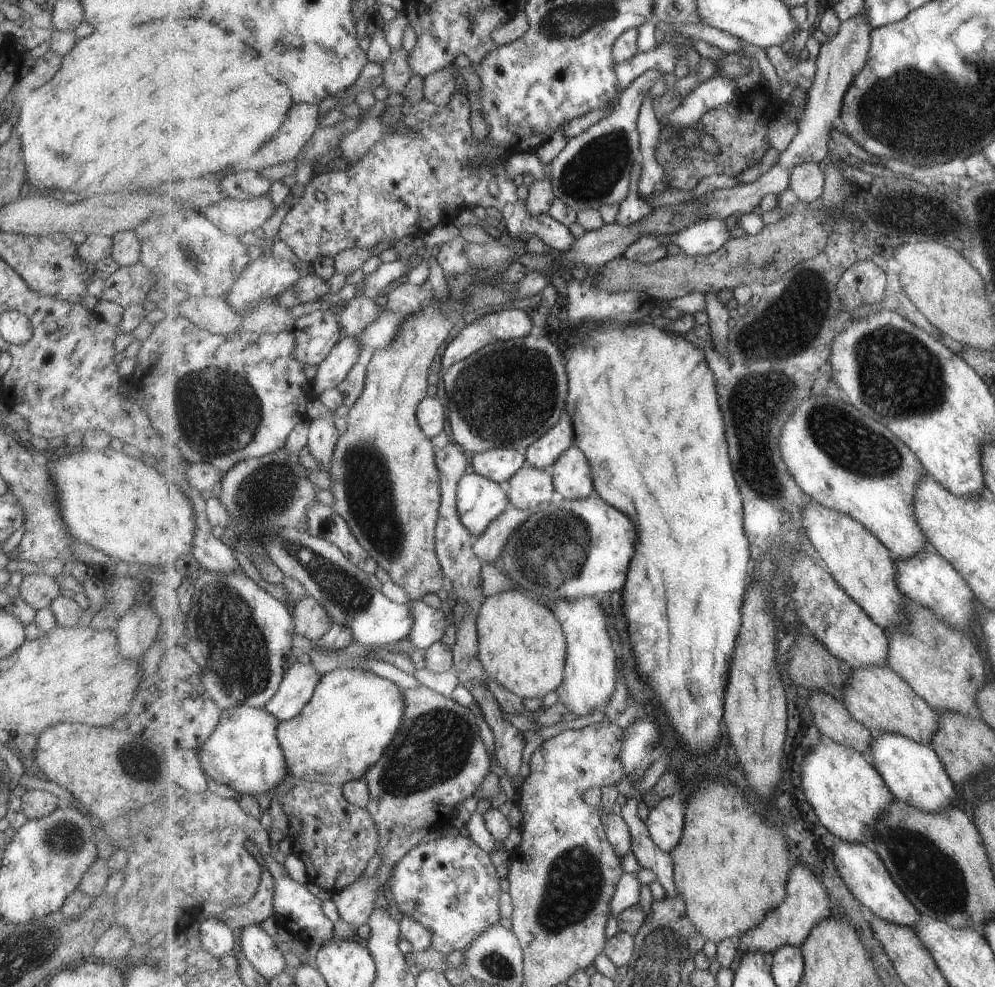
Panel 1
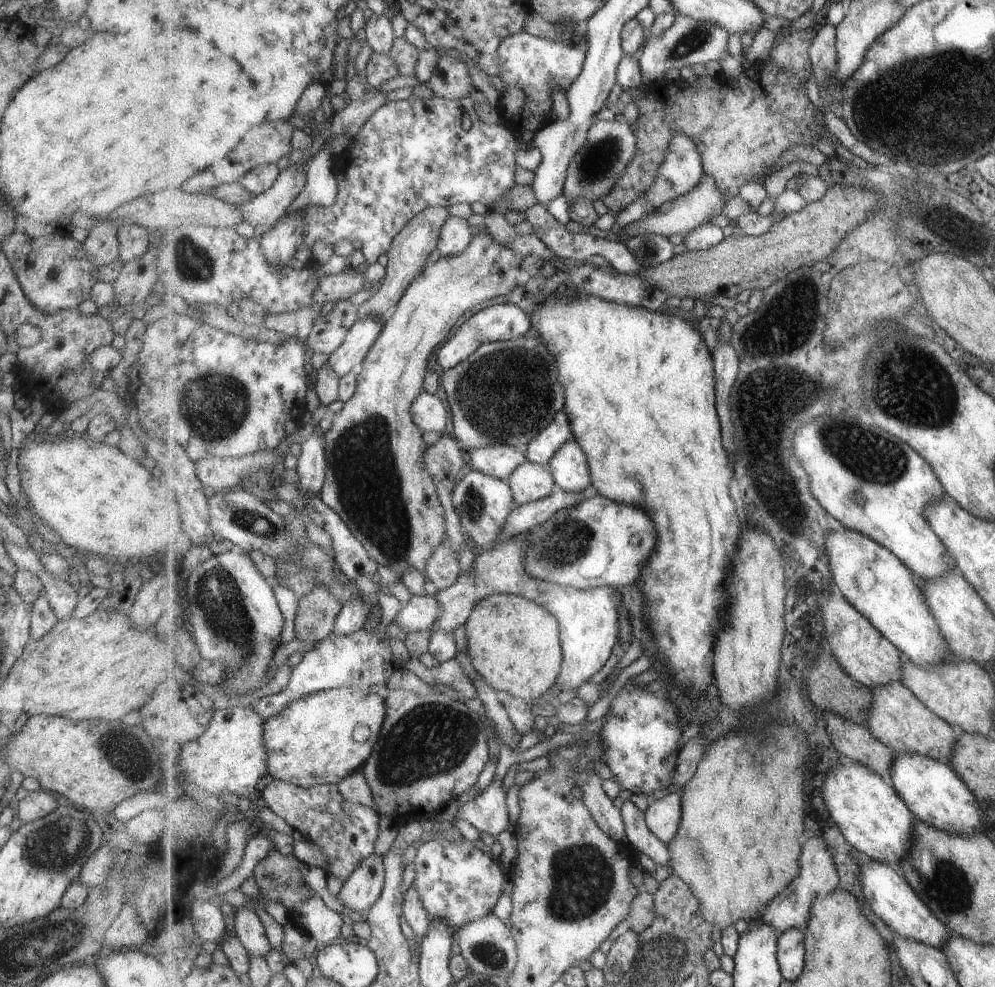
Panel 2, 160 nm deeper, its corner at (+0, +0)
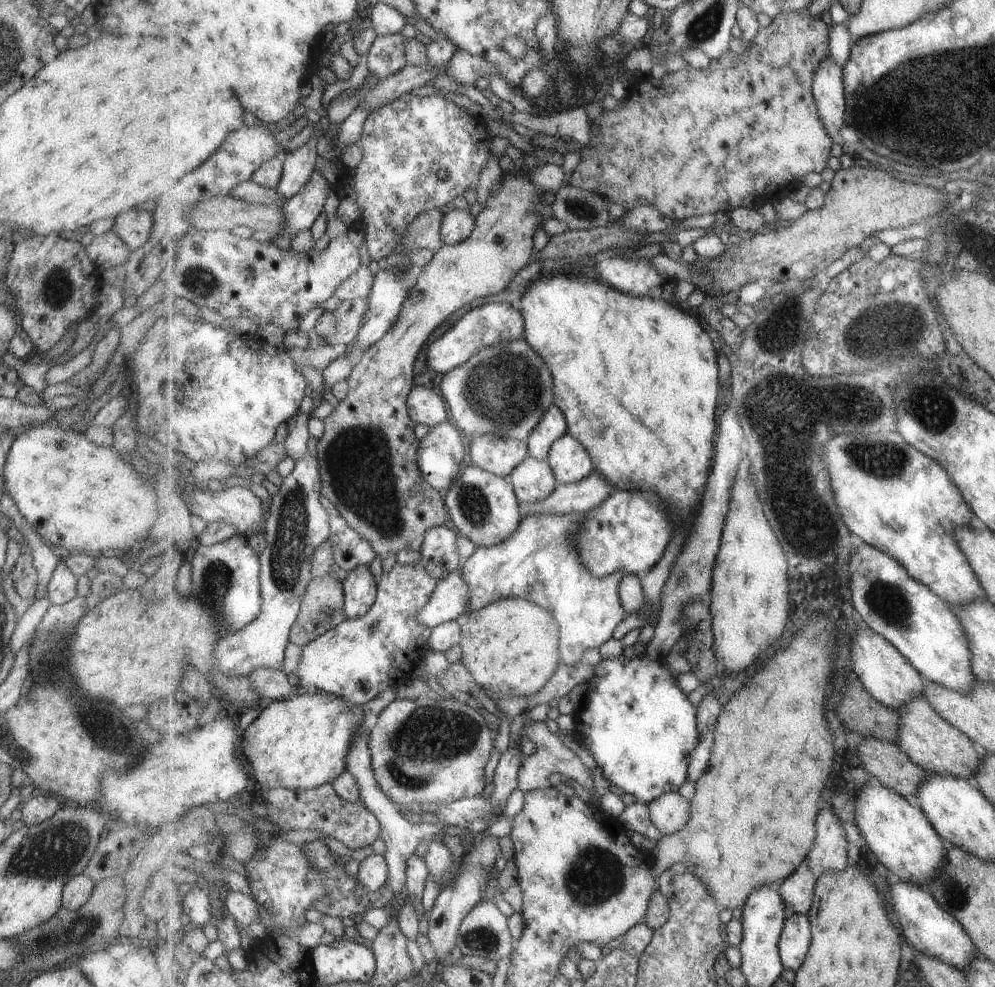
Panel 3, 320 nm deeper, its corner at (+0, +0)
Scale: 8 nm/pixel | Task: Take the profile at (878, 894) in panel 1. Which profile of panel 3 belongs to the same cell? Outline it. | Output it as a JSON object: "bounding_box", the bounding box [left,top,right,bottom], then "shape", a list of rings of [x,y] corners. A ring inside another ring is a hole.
{"bounding_box":[888,877,977,969],"shape":[[[895,877],[893,883],[893,894],[888,895],[891,897],[891,904],[897,912],[897,916],[899,916],[899,922],[903,924],[901,926],[902,934],[907,938],[907,942],[913,950],[956,966],[958,969],[967,969],[974,960],[977,950],[970,934],[961,922],[948,910],[945,910],[941,903],[938,904],[937,899],[929,890]]]}

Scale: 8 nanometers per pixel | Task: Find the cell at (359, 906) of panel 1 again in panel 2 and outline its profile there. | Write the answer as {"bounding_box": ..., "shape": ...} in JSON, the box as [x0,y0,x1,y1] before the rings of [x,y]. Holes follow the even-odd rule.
{"bounding_box":[339,854,386,912],"shape":[[[372,854],[361,861],[345,880],[339,892],[340,902],[351,910],[367,912],[381,896],[386,883],[384,857]]]}

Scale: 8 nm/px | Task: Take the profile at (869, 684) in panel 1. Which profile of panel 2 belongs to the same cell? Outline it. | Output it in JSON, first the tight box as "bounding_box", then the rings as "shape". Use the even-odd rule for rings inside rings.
{"bounding_box":[863,681,961,762],"shape":[[[893,681],[889,685],[883,685],[873,689],[874,702],[872,707],[865,711],[863,718],[869,730],[883,744],[895,749],[899,753],[921,753],[923,756],[934,758],[938,761],[951,762],[950,757],[954,752],[956,743],[960,740],[961,730],[949,724],[940,715],[935,714],[920,698],[901,681]]]}

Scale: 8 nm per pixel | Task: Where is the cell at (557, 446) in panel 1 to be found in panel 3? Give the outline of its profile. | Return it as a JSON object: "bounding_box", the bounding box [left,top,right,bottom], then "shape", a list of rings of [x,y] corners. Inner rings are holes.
{"bounding_box":[527,405,568,460],"shape":[[[551,405],[529,435],[527,441],[530,456],[547,460],[553,443],[568,432],[565,413],[559,406]]]}

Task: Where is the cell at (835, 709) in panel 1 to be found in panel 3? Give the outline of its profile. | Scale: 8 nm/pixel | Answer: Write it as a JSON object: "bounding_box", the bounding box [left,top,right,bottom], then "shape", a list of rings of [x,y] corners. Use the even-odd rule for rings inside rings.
{"bounding_box":[857,738,928,802],"shape":[[[863,738],[861,746],[857,747],[857,755],[863,768],[868,774],[877,777],[887,788],[894,790],[916,802],[920,785],[928,778],[928,772],[916,762],[898,745],[889,741],[874,738]]]}

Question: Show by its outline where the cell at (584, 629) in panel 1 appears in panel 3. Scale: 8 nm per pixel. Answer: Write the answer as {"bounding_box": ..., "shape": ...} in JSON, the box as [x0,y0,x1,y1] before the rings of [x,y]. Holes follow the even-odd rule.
{"bounding_box":[462,511,627,665],"shape":[[[577,511],[570,512],[567,514],[532,514],[532,515],[527,514],[523,518],[523,520],[521,521],[520,528],[517,529],[516,532],[513,533],[511,537],[506,538],[503,542],[500,542],[499,544],[493,545],[492,547],[476,547],[476,550],[474,551],[474,553],[468,559],[465,560],[465,564],[462,568],[464,570],[463,574],[464,574],[465,582],[468,582],[469,590],[470,590],[470,605],[469,605],[468,610],[464,613],[464,619],[465,619],[465,614],[467,614],[467,616],[468,616],[469,613],[476,611],[477,609],[483,608],[484,606],[487,606],[488,604],[491,604],[492,602],[500,601],[501,599],[509,599],[511,597],[513,597],[513,598],[519,597],[522,599],[527,599],[527,600],[533,601],[534,603],[537,603],[538,605],[541,605],[542,607],[545,607],[547,610],[549,610],[549,612],[552,612],[553,616],[556,617],[558,619],[558,621],[560,622],[560,635],[562,636],[562,638],[560,639],[560,662],[561,663],[565,663],[568,665],[577,664],[579,661],[582,660],[582,656],[583,656],[583,654],[585,654],[585,651],[587,649],[599,648],[599,646],[601,646],[601,644],[605,644],[605,642],[607,642],[607,640],[609,640],[611,638],[611,636],[613,636],[613,632],[615,632],[615,628],[617,628],[617,624],[619,624],[619,622],[623,622],[623,620],[625,620],[625,618],[627,617],[626,610],[624,609],[624,606],[622,603],[622,598],[620,595],[620,582],[623,580],[623,578],[625,578],[626,572],[625,572],[625,570],[618,570],[616,573],[607,575],[606,577],[603,577],[603,578],[599,578],[599,577],[596,577],[585,566],[585,563],[582,561],[582,556],[580,555],[580,552],[578,551],[578,538],[577,538],[577,536],[581,532],[582,522],[583,522],[583,520],[585,520],[585,516],[587,516],[587,514],[589,514],[589,512],[578,513]]]}

